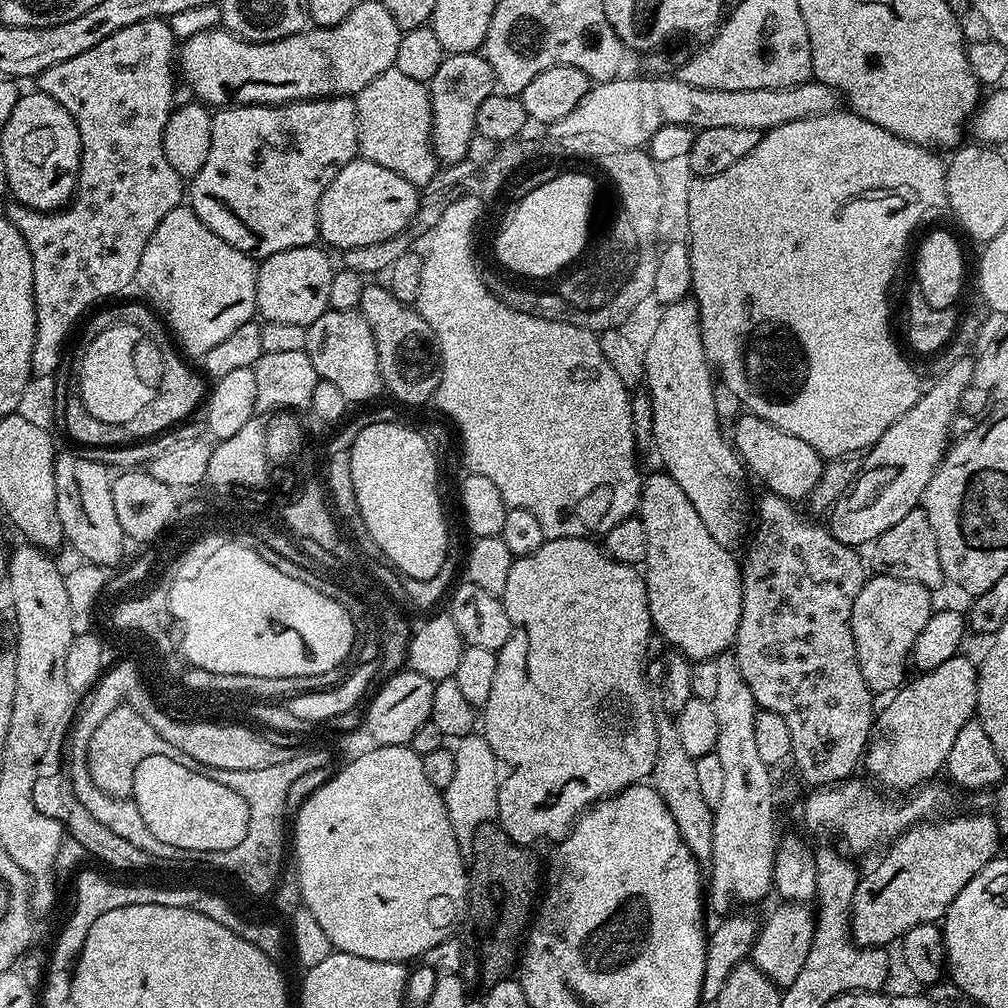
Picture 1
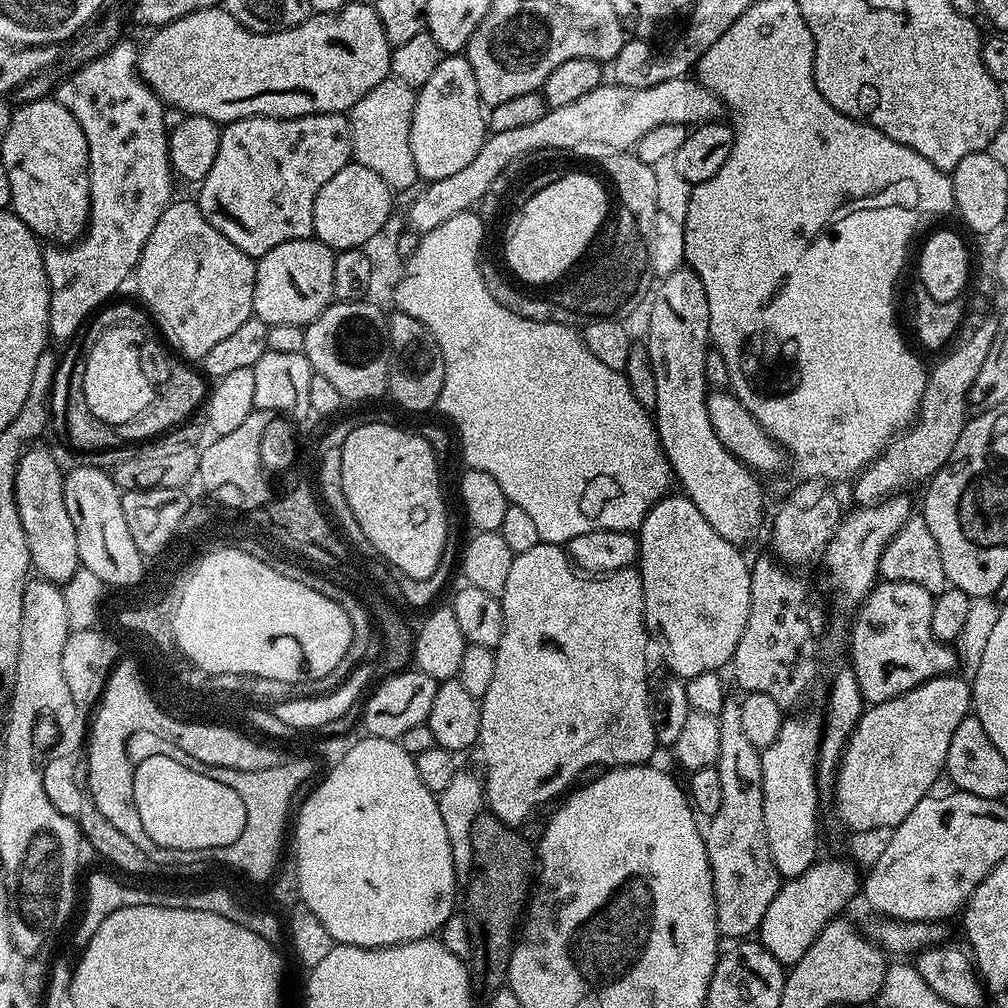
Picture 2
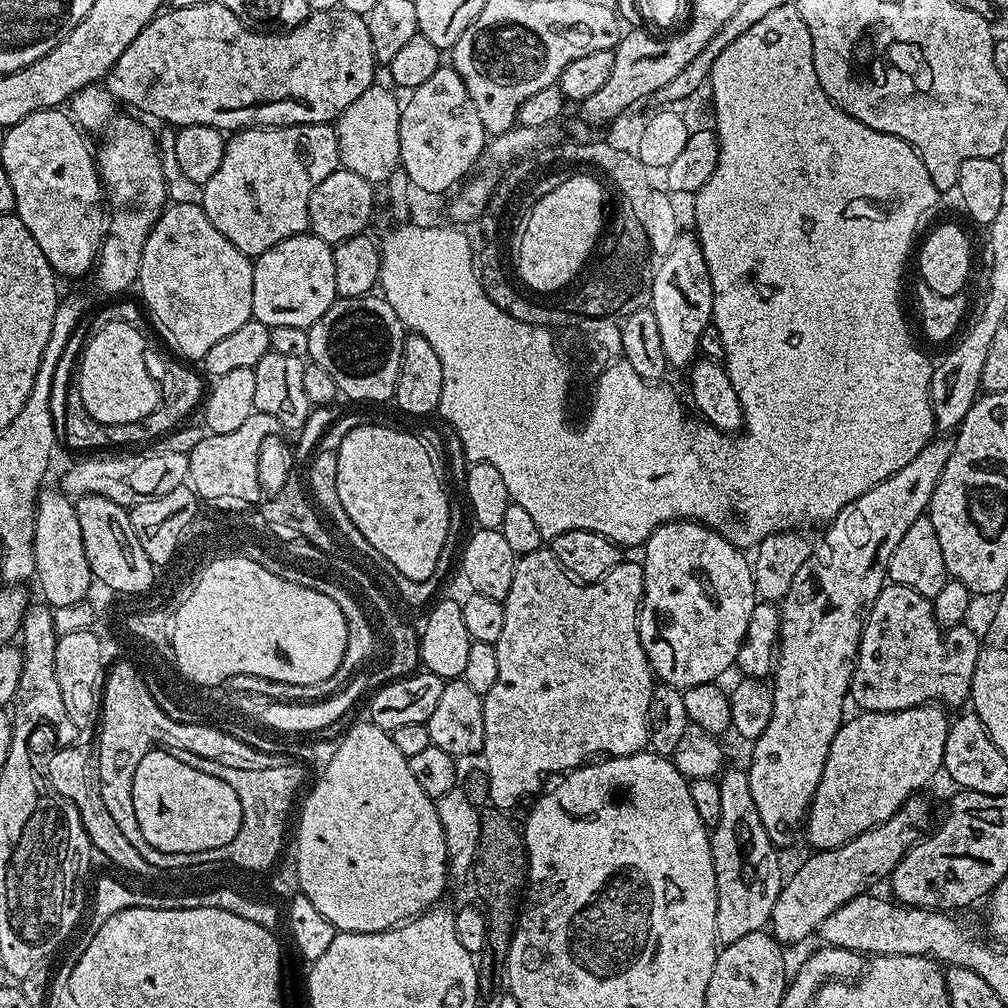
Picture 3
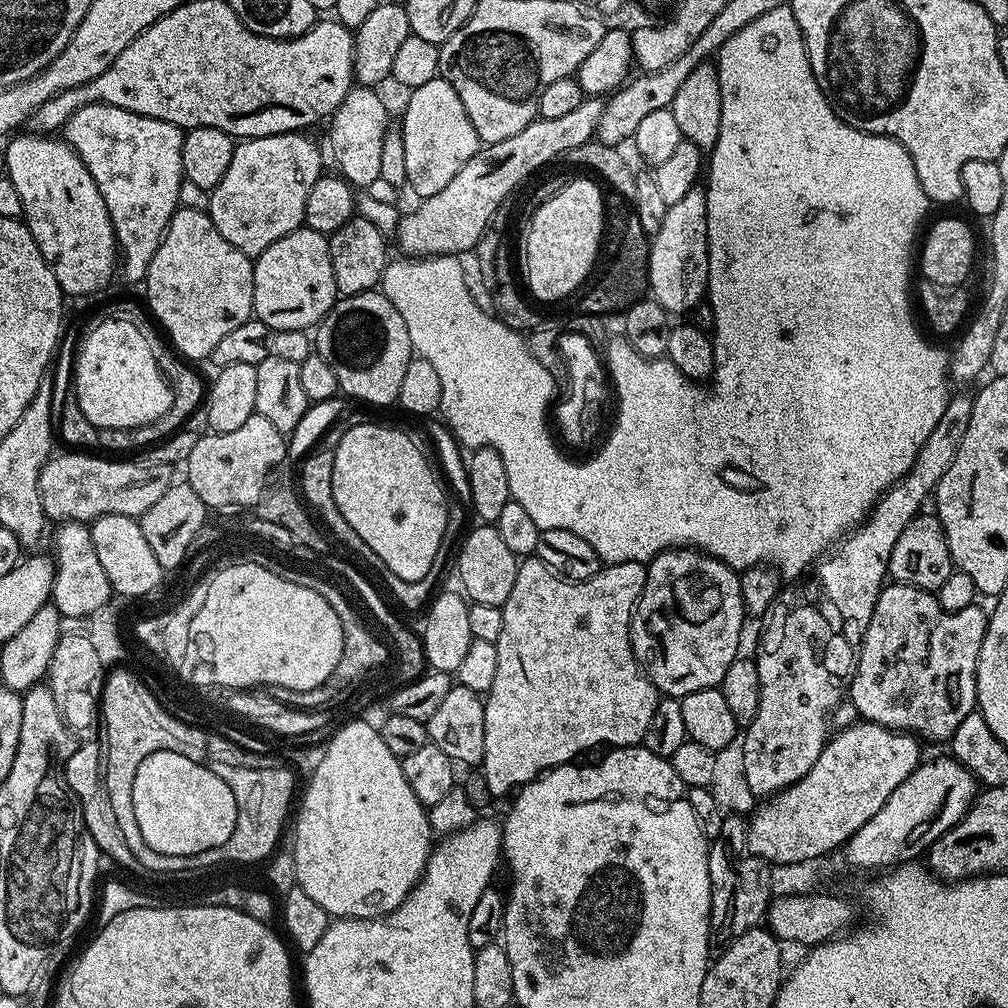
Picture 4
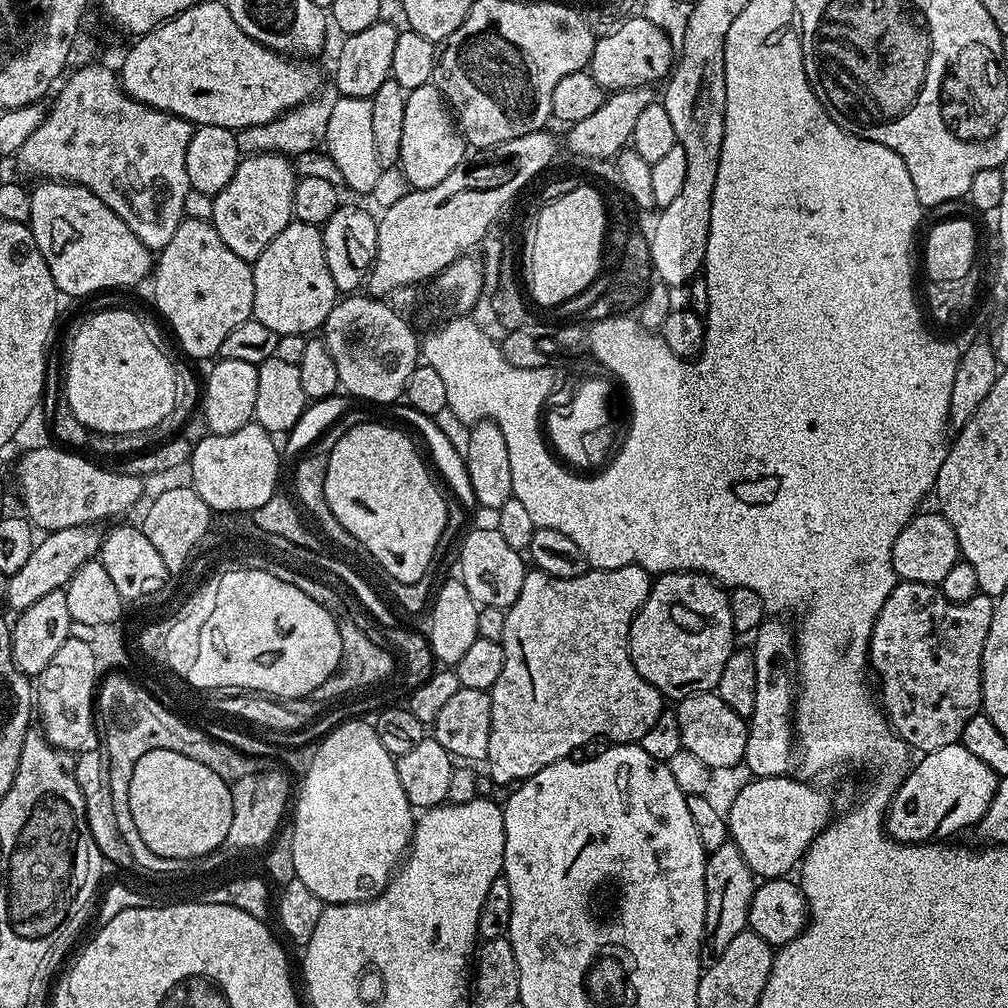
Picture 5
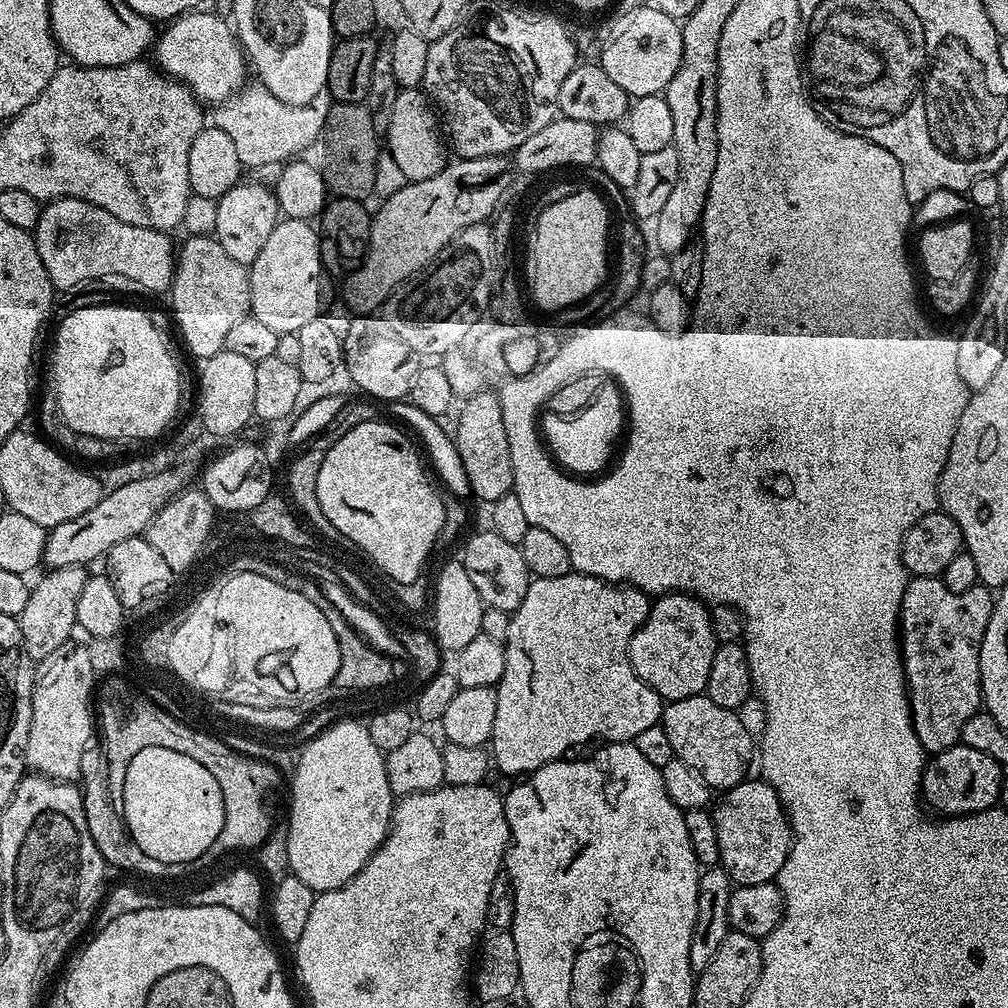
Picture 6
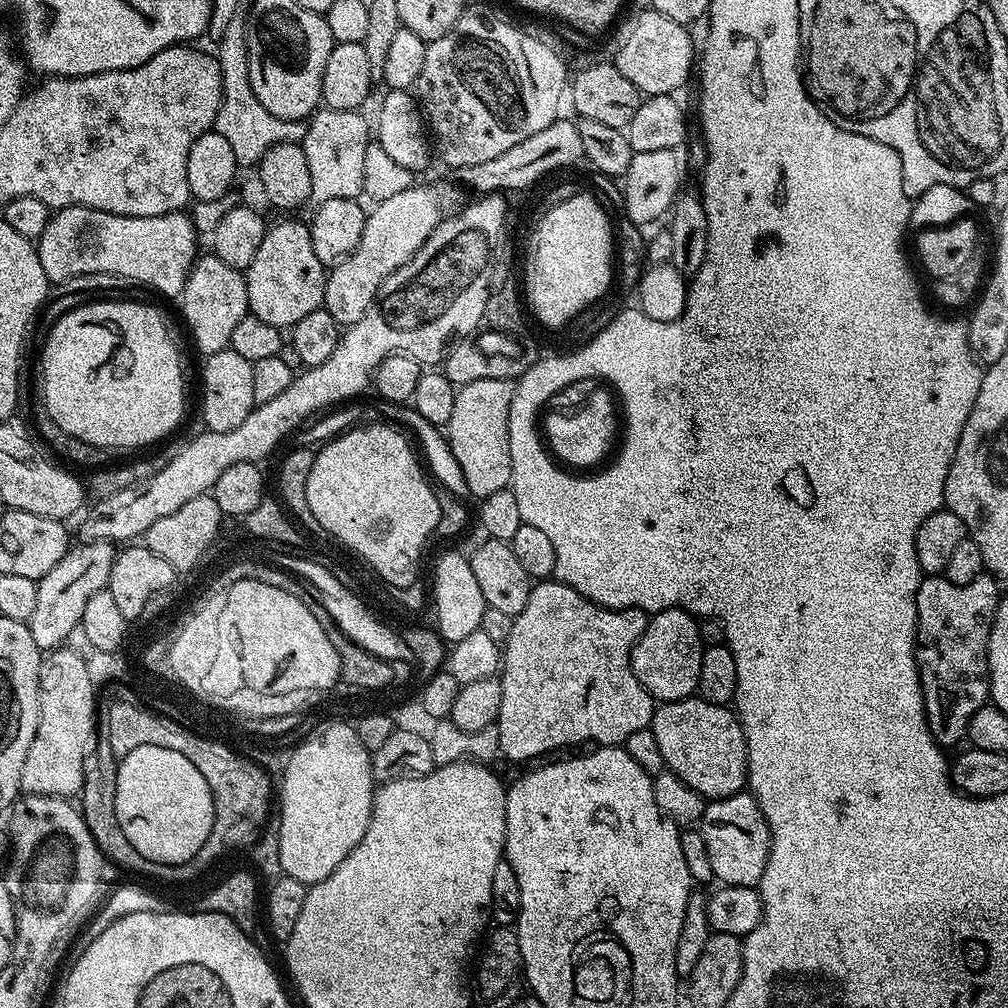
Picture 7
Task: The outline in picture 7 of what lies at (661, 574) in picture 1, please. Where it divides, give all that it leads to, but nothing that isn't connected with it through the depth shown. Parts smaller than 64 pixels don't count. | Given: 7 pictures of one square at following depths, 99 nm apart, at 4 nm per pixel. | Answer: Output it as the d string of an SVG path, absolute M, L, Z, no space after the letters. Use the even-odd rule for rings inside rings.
M667 608L649 615L646 630L632 647L632 672L638 678L640 685L652 696L653 701L686 700L697 691L705 649L705 644L699 636L699 628L697 617L682 608Z

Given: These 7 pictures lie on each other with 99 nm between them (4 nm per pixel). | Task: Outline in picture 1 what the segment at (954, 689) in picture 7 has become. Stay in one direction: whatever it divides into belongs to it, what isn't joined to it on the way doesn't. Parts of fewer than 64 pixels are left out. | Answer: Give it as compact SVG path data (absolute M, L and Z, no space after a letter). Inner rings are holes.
M872 574L865 579L858 598L854 598L852 633L854 634L858 666L862 670L862 678L873 694L895 693L905 683L906 677L909 675L907 672L908 668L910 669L912 648L918 642L918 634L922 634L922 630L926 630L926 622L930 622L934 611L932 596L933 593L926 586L922 586L918 582L906 582L903 578Z

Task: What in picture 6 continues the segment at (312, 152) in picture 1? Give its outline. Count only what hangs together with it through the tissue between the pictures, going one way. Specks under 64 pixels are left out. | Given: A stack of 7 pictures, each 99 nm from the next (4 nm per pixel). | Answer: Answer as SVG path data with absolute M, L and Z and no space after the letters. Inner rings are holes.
M235 184L230 190L226 190L226 194L222 194L220 200L215 201L214 208L214 239L220 243L222 250L226 250L226 254L230 254L230 258L234 258L234 262L245 266L250 266L254 258L258 258L262 246L266 246L266 238L270 238L270 233L274 231L274 226L282 216L275 191L264 184Z

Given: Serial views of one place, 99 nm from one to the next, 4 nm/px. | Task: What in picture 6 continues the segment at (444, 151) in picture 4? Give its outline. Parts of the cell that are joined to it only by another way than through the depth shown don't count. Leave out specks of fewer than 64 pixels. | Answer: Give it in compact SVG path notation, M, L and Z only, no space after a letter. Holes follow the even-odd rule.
M405 88L399 91L392 108L386 139L388 154L398 163L409 182L426 180L441 171L446 164L446 146L439 119L435 107L421 89Z

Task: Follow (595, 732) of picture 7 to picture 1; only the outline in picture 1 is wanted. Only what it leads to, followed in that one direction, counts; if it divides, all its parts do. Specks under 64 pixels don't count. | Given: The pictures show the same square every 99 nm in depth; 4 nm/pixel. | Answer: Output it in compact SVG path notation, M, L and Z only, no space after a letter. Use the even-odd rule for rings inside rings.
M582 536L545 540L541 548L534 550L534 554L515 557L510 566L510 578L506 578L508 591L502 599L506 606L506 614L510 614L512 633L496 658L494 687L490 690L490 698L486 698L482 709L482 735L486 742L490 742L490 750L494 750L496 763L503 769L498 786L496 815L500 827L515 844L536 846L539 840L564 840L578 817L587 812L597 800L615 796L631 784L647 781L654 770L654 758L658 754L658 712L657 709L652 709L652 700L648 697L648 680L644 677L644 663L648 660L648 639L654 636L648 591L639 567L618 562L594 541L595 539Z

